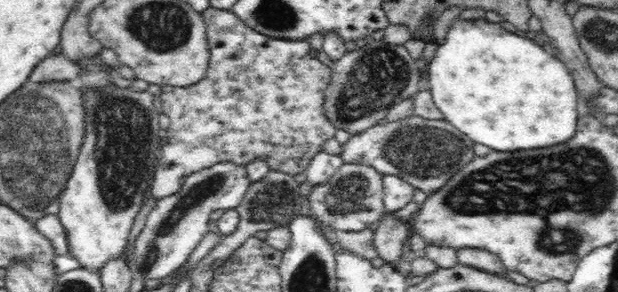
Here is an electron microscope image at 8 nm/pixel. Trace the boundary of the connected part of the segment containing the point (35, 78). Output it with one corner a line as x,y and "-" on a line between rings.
51,53
37,64
28,80
31,82
70,81
77,76
78,66
65,53

